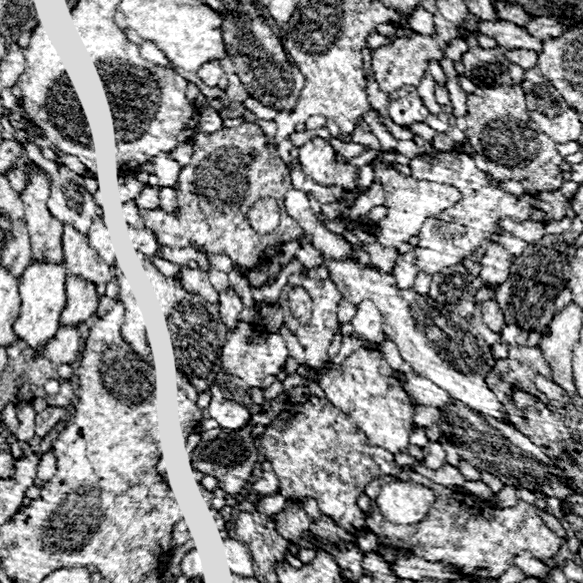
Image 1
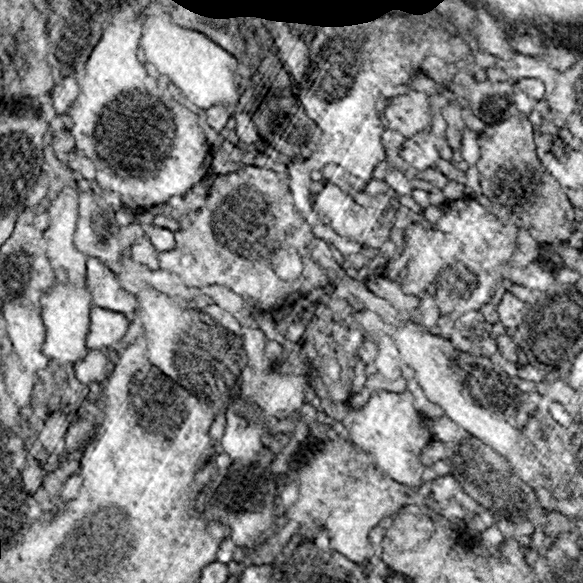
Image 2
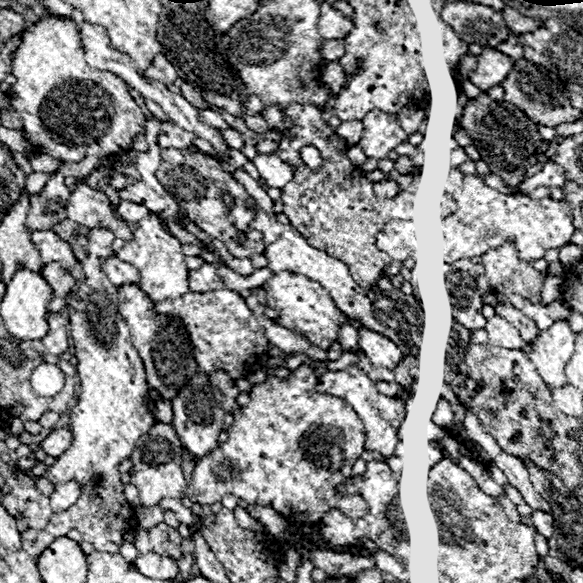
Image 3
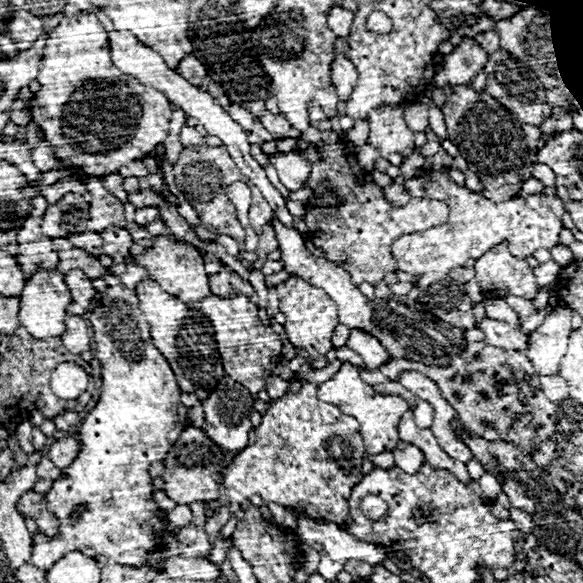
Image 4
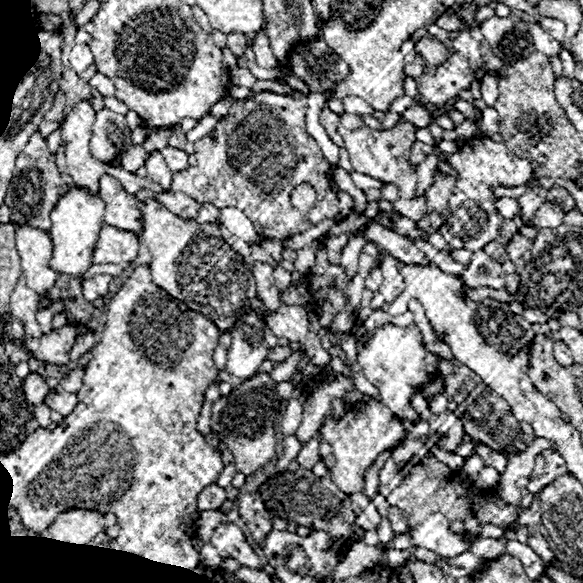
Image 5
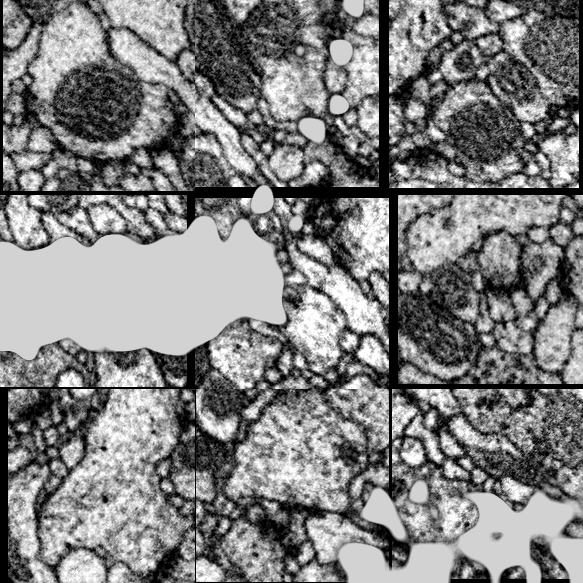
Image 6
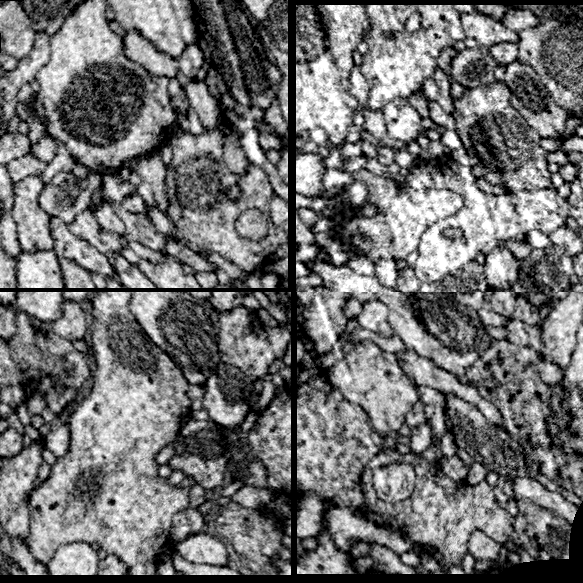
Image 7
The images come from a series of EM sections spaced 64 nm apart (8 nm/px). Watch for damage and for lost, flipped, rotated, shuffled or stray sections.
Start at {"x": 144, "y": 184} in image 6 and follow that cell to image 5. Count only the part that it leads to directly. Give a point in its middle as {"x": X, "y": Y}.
{"x": 136, "y": 157}

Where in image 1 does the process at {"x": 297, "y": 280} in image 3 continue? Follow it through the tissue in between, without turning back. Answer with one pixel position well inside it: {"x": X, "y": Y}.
{"x": 318, "y": 336}

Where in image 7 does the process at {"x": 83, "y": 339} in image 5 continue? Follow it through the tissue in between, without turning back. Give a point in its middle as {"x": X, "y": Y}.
{"x": 58, "y": 399}

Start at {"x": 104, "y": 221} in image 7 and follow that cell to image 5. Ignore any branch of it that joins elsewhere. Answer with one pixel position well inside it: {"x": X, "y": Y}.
{"x": 156, "y": 168}

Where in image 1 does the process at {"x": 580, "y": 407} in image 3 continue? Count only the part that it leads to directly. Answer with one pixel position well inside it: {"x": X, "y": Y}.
{"x": 552, "y": 390}

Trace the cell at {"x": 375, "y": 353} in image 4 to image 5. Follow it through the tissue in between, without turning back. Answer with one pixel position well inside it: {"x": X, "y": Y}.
{"x": 393, "y": 287}

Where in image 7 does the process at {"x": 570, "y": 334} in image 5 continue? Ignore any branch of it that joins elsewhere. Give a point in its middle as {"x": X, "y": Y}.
{"x": 516, "y": 333}

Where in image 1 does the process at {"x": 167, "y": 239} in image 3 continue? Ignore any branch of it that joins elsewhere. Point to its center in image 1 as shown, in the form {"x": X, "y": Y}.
{"x": 192, "y": 280}

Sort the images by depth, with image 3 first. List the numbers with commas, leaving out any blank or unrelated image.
3, 4, 6, 7, 1, 2, 5

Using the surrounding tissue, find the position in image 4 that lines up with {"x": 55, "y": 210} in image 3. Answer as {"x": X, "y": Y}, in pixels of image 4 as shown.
{"x": 71, "y": 221}

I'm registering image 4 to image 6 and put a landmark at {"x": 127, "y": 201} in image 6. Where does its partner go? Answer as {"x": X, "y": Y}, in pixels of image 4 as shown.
{"x": 137, "y": 214}

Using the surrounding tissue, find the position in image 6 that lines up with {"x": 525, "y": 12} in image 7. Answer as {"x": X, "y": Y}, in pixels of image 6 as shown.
{"x": 512, "y": 2}

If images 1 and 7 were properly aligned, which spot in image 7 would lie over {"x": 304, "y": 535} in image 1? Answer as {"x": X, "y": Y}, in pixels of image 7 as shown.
{"x": 302, "y": 522}

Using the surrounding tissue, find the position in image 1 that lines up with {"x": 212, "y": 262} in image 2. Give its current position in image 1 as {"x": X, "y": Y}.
{"x": 193, "y": 219}

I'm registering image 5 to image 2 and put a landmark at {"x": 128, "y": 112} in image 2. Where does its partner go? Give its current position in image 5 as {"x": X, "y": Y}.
{"x": 149, "y": 32}

